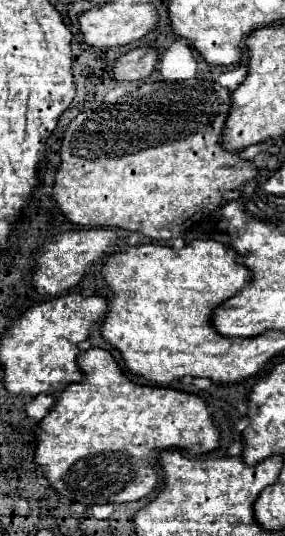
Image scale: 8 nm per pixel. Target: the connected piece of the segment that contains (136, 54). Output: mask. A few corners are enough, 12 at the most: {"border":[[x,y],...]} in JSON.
{"border":[[134,48],[110,72],[116,82],[136,82],[154,70],[156,48]]}

